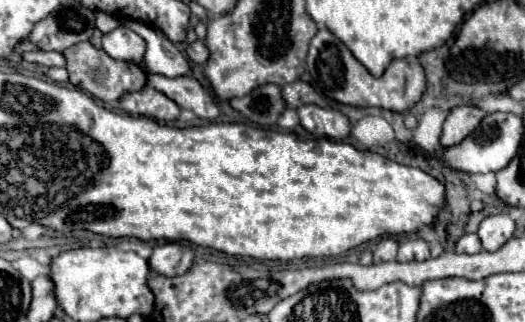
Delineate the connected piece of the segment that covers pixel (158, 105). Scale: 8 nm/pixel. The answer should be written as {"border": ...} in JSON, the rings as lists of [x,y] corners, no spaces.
{"border":[[[145,85],[141,91],[131,91],[123,95],[119,99],[119,107],[133,117],[143,115],[155,121],[173,121],[179,117],[179,107],[149,85]]]}

